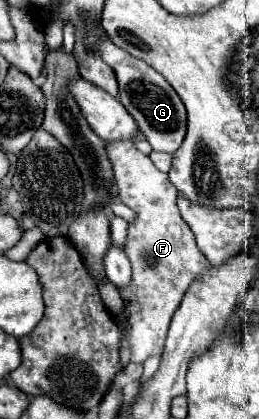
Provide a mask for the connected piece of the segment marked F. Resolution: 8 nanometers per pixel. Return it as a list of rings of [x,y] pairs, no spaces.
[[[107,143],[107,151],[115,167],[119,197],[127,207],[137,211],[137,221],[129,225],[125,247],[133,269],[133,283],[127,291],[121,291],[121,297],[125,301],[125,311],[129,311],[127,329],[131,361],[143,363],[151,355],[163,353],[173,313],[179,309],[191,283],[201,279],[211,263],[203,259],[191,229],[179,213],[179,193],[171,185],[167,173],[161,173],[147,155],[137,151],[133,143]]]

